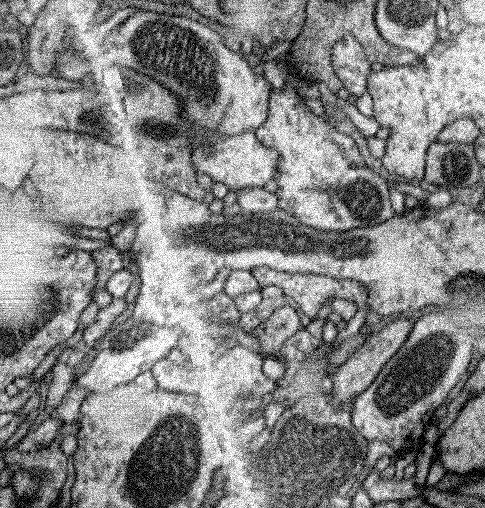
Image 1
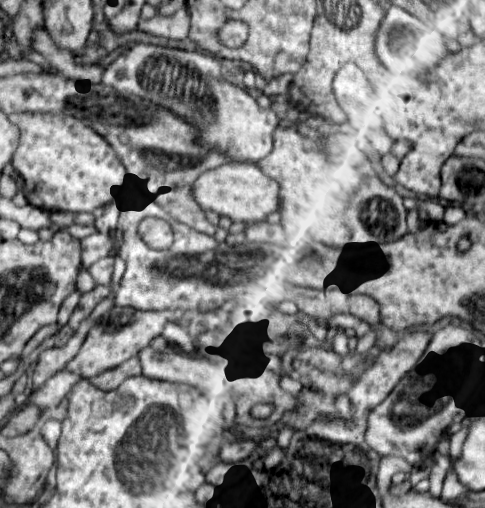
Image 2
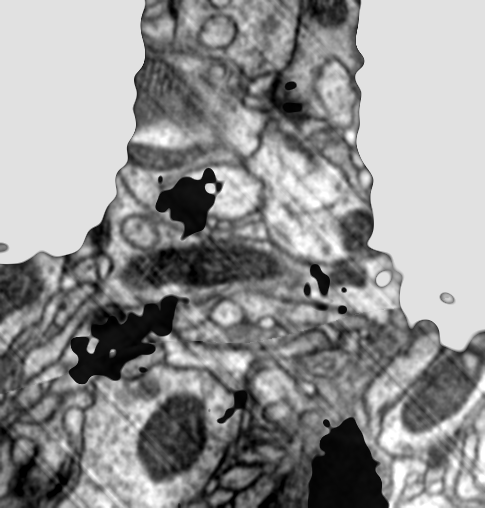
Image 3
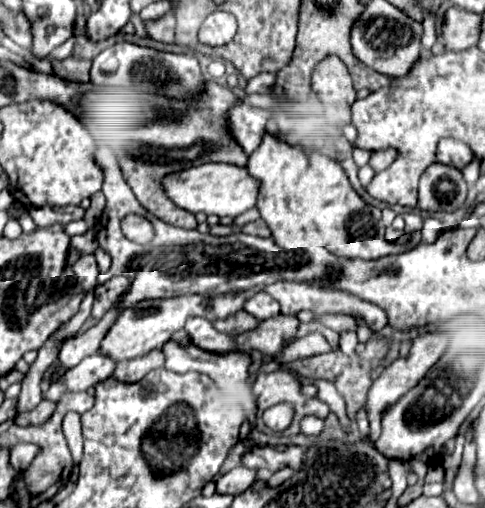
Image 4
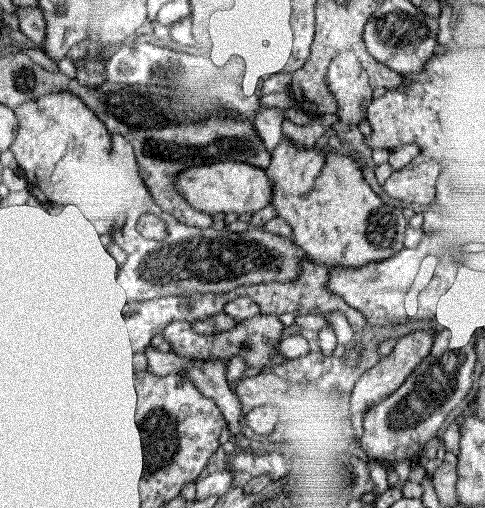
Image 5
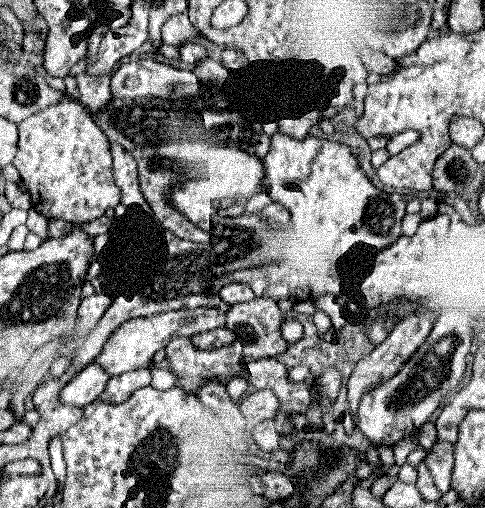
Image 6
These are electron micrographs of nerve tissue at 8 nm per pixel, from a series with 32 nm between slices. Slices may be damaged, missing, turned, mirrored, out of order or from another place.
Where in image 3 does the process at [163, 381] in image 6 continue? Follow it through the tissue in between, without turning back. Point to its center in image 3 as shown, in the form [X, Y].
[230, 365]

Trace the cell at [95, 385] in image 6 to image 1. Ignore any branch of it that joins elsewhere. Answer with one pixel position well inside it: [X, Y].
[70, 405]

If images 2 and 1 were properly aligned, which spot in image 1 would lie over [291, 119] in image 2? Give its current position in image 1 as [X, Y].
[287, 88]

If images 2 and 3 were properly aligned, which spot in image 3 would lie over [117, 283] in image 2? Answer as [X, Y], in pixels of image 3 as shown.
[103, 281]

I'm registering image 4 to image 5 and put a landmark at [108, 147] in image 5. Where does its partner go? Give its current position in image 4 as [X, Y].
[90, 149]

